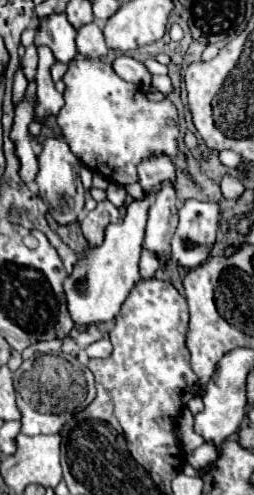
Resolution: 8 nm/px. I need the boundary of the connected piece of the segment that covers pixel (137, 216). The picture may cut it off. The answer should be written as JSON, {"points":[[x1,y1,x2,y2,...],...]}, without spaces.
{"points":[[149,196,145,200,133,200,125,206,123,222,109,224,105,230,103,246,87,248,87,256,79,260,73,274,65,280,65,294,69,312,75,324,87,326,91,322,109,322,121,310,121,304,129,296,139,276,139,256,143,250,143,234,149,210]]}

